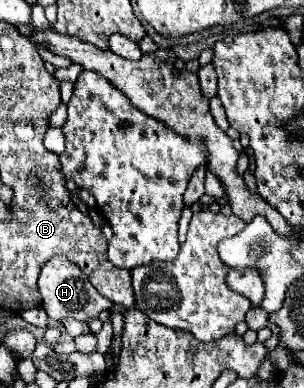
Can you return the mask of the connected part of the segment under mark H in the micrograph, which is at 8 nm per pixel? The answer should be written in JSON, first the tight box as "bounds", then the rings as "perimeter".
{"bounds":[38,256,114,322],"perimeter":[[[54,256],[44,264],[38,278],[38,288],[42,294],[42,306],[48,314],[48,320],[52,322],[62,322],[66,318],[74,318],[78,322],[90,322],[102,310],[110,310],[114,306],[108,298],[98,294],[98,290],[88,282],[86,274],[82,274],[82,270],[64,256]]]}

